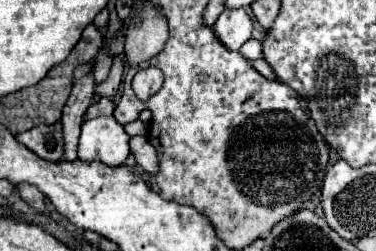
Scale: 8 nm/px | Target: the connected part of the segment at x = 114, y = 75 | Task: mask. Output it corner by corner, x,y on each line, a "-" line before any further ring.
117,56
113,58
113,66
111,66
111,72
109,72
109,78
97,86
97,94
101,96
115,96
117,90
119,90
119,84
121,84
121,78
123,78
123,72
125,72
125,62
123,62
123,56

